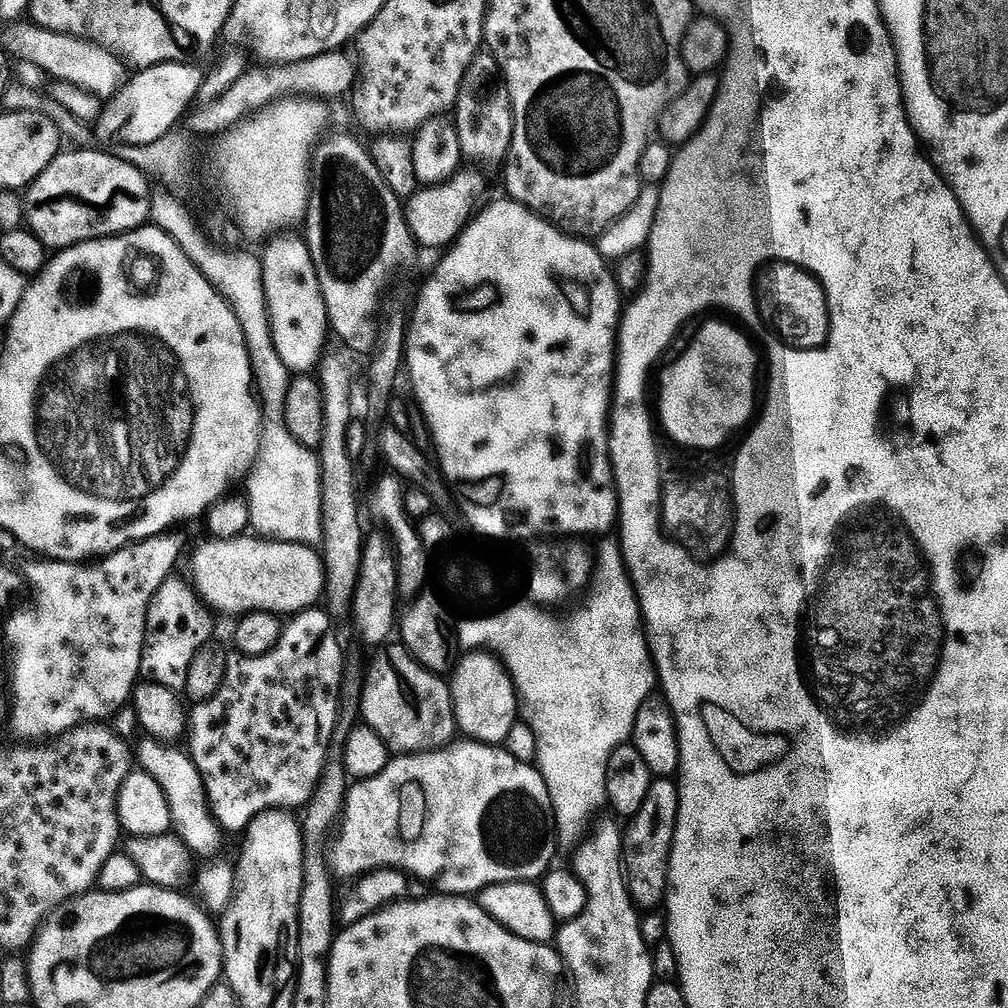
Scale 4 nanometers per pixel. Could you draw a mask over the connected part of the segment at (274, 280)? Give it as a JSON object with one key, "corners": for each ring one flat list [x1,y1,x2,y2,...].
{"corners":[[286,234,271,237,261,255,271,337,274,338,278,356,288,370,294,374,308,374,319,365,322,358,320,350,330,330,328,311,307,241,298,236,282,235]]}

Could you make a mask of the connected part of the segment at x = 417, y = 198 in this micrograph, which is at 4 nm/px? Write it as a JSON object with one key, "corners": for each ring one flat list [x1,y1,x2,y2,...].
{"corners":[[464,166,443,184,421,187,406,204,409,230,413,234,428,232,428,244,432,248,444,250,455,244,460,233,468,227,468,221,481,207,480,200,485,199,486,193,480,189,480,184,485,179,484,172]]}

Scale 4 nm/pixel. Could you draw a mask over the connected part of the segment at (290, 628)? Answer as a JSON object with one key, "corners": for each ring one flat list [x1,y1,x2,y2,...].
{"corners":[[313,606,303,612,297,612,287,621,286,627,281,631,278,642,274,650,270,650,261,656,237,655,229,659,226,678,214,694,206,702,195,705,190,712,190,731,187,733,187,751,190,753,194,766,200,771,200,778,204,783,204,795,208,799,208,807,212,811,212,817,220,825,225,833,243,833,248,827,248,823,263,815,264,812,276,812,277,810,303,809,312,801,312,796,316,792,316,787,320,784,320,779,324,777,324,767,328,765,328,757,333,749,332,739,336,730,336,723,340,718,340,688,344,685,344,652,340,649,340,640,336,637,336,632,332,629,334,620,328,613,319,607]]}

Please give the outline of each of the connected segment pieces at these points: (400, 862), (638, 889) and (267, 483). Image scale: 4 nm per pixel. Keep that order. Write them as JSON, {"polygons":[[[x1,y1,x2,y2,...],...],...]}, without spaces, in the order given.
{"polygons":[[[460,738,457,744,444,751,441,749,423,754,397,755,395,758,389,759,382,774,378,774,373,780,353,783,348,789,348,799,344,802,344,811,338,828,339,826,340,837,332,844,332,864,330,863,331,871,335,875,337,872,342,879,352,882,369,873,381,870,399,870,409,877,412,875,417,876,420,880,433,880,436,883,437,893,457,898,464,898,469,894,479,894,483,888,489,888,491,884,505,884,515,880,539,881,553,867,552,859,556,856,556,844,558,845,556,811,552,808,552,799,546,782,540,777,539,768,518,762,518,758,511,756,503,747,478,744,475,740,467,738]],[[672,778,653,779,650,794,646,794,646,802,642,802,642,810,631,817,629,828,624,832,624,871,628,877,628,893,632,902,640,910,652,910,655,904,663,905,668,895,668,863,672,853,672,843,678,822,678,806,680,790,677,781]],[[268,392,258,394,267,421,267,431,262,436,256,466,246,480,246,503,251,527,257,528,255,531,261,537,270,540,319,545,323,538,320,457,313,449,299,444,290,434,290,430,286,430,284,408,276,408,276,400,272,400]]]}

